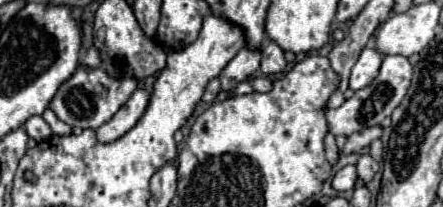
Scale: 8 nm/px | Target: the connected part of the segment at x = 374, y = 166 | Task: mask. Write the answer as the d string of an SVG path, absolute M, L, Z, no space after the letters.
M362 153L362 155L358 157L356 169L358 169L358 177L364 179L364 183L368 183L368 181L374 177L374 173L378 171L378 163L376 163L368 153Z

